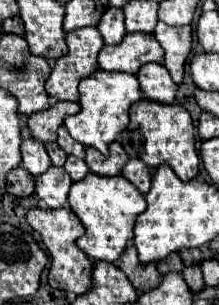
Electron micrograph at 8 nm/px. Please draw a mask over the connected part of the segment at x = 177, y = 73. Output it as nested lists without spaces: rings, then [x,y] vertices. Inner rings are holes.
[[[157,22],[153,36],[165,50],[163,66],[169,70],[171,78],[181,84],[183,80],[183,66],[191,52],[191,26],[169,26]]]

